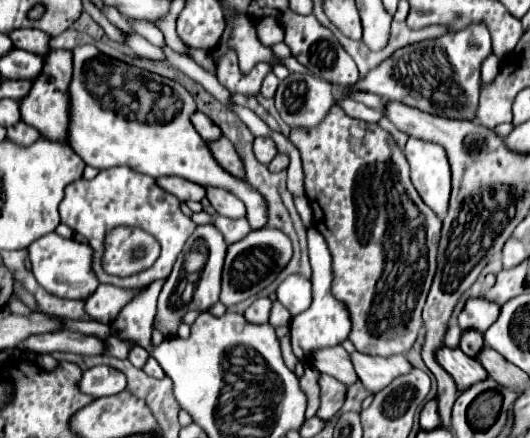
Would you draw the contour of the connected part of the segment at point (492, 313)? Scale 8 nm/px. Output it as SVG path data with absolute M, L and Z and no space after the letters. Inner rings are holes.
M477 296L477 298L467 300L467 304L461 310L461 314L457 316L457 320L459 320L459 326L463 330L473 328L473 330L485 332L493 324L493 320L497 320L499 310L501 310L499 304L493 304L491 300L485 300L483 296Z

